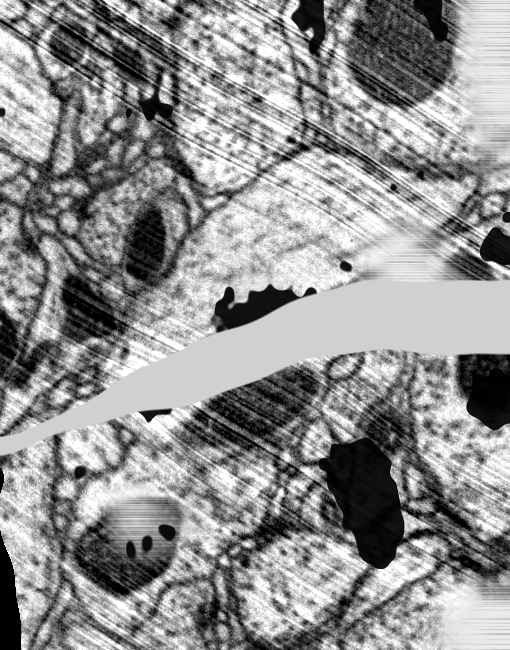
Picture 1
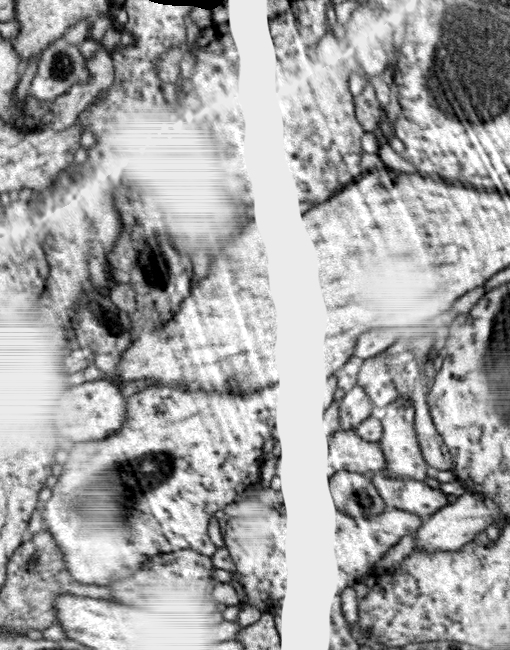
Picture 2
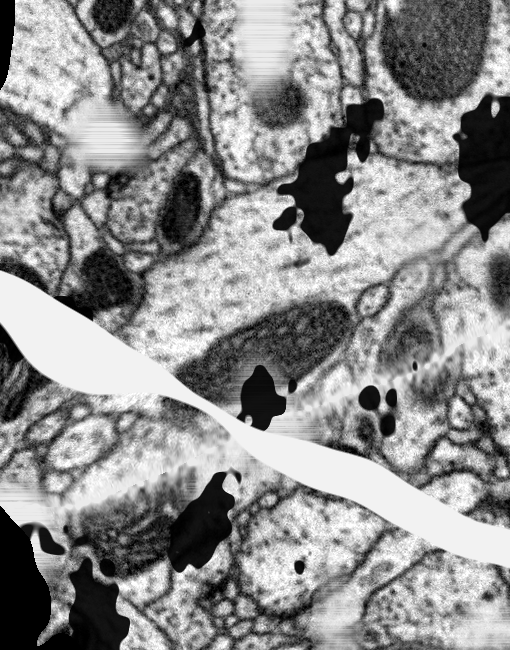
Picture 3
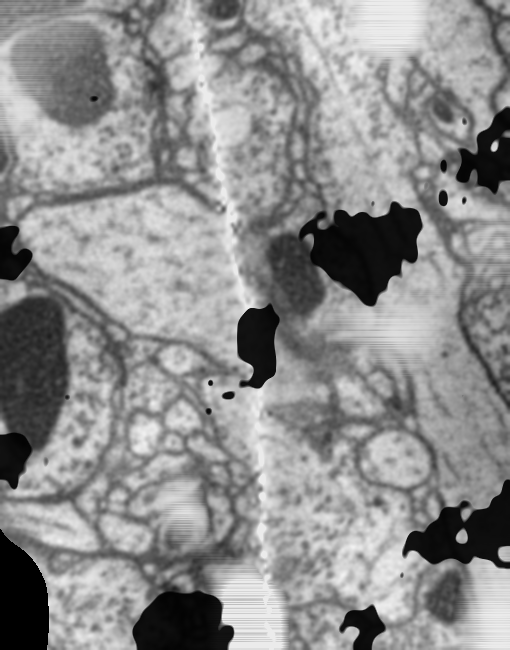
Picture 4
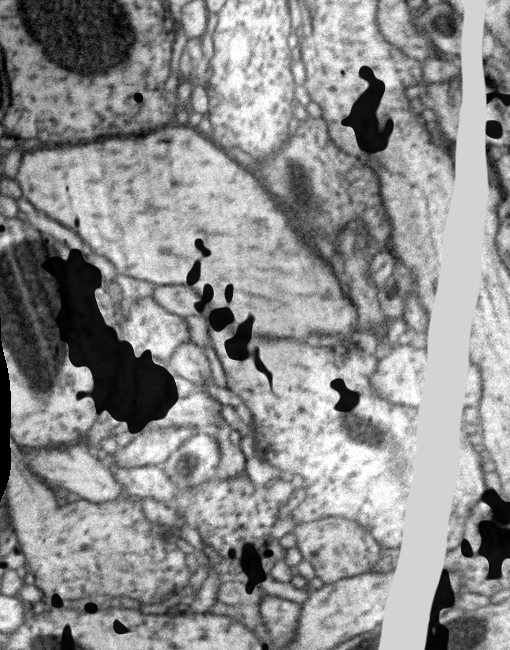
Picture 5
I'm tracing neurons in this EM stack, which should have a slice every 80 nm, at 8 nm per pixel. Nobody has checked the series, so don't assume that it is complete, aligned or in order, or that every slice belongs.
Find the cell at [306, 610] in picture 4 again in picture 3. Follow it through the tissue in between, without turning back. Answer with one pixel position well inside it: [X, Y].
[190, 629]

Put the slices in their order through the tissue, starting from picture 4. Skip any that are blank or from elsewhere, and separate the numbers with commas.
4, 5, 2, 1, 3

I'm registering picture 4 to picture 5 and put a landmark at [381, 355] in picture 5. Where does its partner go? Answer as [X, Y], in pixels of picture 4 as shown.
[376, 435]

